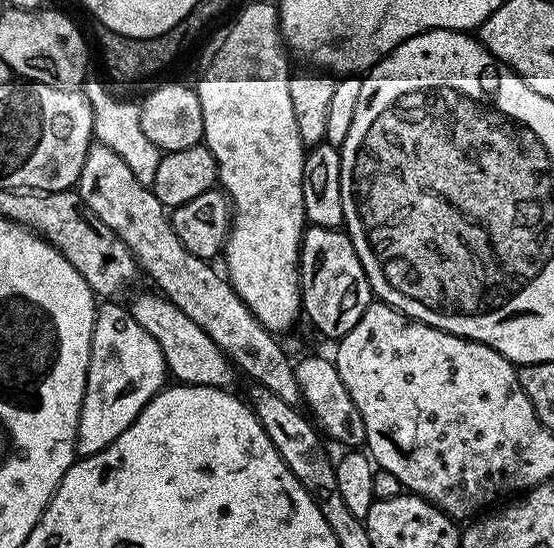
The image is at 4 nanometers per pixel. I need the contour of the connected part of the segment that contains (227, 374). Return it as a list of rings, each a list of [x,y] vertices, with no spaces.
[[[153,294],[136,296],[134,304],[129,304],[128,310],[137,323],[144,325],[144,329],[148,329],[148,333],[152,333],[152,337],[156,337],[166,358],[167,372],[173,378],[175,375],[178,378],[175,380],[182,385],[233,388],[236,368],[223,355],[221,349],[216,345],[216,341],[212,341],[212,337],[208,337],[208,333],[204,333],[204,329],[200,329],[200,325],[196,325],[196,321],[192,321],[192,317],[188,317],[180,309],[176,309],[176,305],[172,305],[165,295]]]

